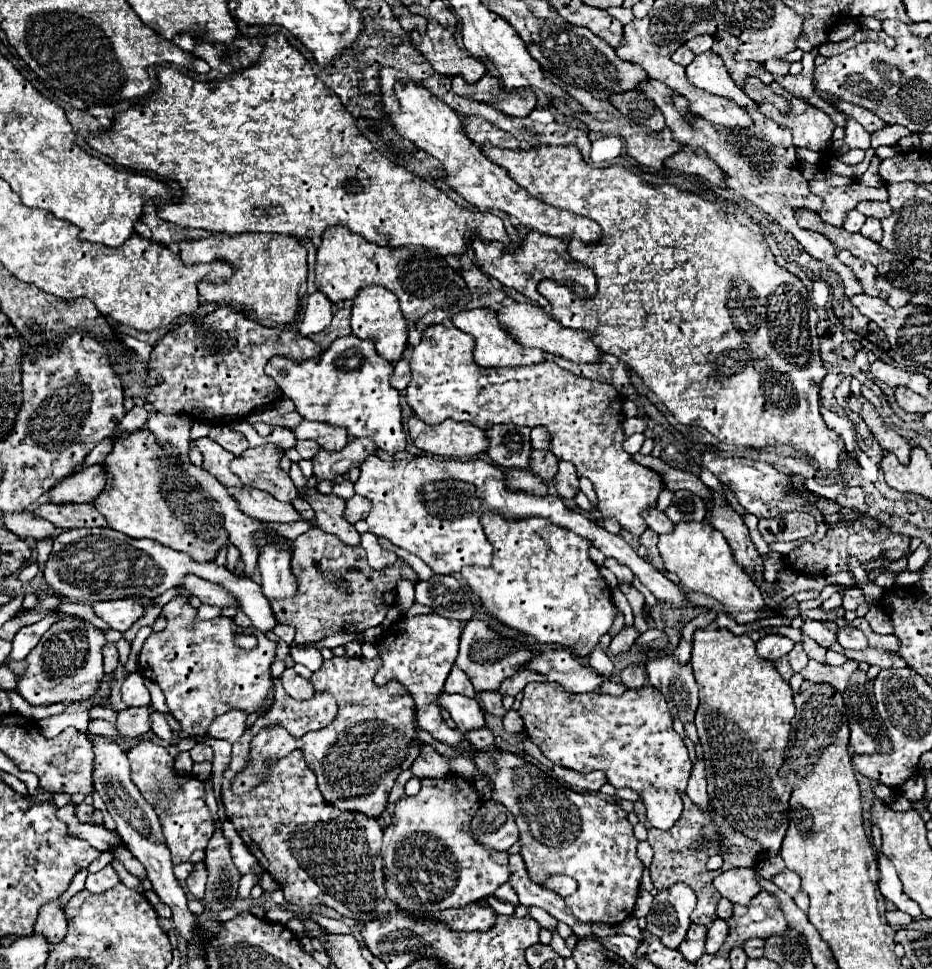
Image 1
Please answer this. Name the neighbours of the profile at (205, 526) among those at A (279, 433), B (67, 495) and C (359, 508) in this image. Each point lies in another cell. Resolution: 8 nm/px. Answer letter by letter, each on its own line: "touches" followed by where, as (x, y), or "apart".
A: apart
B: touches (105, 483)
C: apart

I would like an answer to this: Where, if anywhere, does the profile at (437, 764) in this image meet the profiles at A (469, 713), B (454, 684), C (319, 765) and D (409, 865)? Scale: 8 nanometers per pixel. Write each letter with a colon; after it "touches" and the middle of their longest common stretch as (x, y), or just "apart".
A: apart
B: apart
C: touches (416, 758)
D: touches (436, 779)

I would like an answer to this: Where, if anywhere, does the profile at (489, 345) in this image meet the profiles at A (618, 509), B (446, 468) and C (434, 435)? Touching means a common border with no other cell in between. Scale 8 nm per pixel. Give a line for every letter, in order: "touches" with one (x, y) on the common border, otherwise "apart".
A: touches (489, 367)
B: apart
C: apart

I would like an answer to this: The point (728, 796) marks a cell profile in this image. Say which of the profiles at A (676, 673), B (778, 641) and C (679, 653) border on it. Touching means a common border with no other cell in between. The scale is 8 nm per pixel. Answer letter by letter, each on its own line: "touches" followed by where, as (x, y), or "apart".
A: touches (698, 690)
B: touches (760, 656)
C: touches (690, 654)

